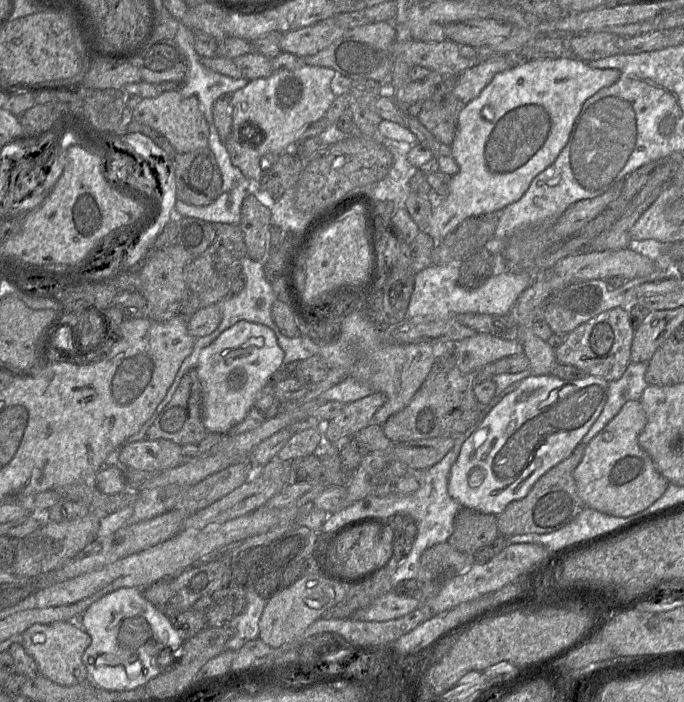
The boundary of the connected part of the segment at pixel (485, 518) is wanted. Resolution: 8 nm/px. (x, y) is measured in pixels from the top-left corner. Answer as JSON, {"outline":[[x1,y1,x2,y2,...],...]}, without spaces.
{"outline":[[461,507,454,517,454,531,447,542,460,552,474,554,498,535,496,515]]}

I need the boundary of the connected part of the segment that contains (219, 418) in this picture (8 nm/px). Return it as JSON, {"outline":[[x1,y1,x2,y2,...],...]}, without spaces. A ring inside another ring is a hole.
{"outline":[[241,320,202,349,196,365,202,386,202,421,209,433,227,434,254,406,269,377,283,365,284,351,269,327]]}

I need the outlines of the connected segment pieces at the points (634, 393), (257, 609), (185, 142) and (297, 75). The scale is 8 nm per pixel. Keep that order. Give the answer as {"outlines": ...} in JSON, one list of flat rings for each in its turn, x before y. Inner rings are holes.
{"outlines":[[[630,362,618,380,609,382,608,397,603,410,581,443,588,444,618,414,626,402,640,401,643,390,648,386,645,380,647,366,647,362]],[[244,587,247,593,247,604,240,615,235,615,229,624,233,628,233,637,227,643,227,650,238,651,245,643,259,638,259,621,269,599,261,597,253,587]],[[179,91,162,92,155,98,142,98,132,113,134,121,160,133,177,153,187,153,208,147,209,125,195,96,185,98]],[[302,64,292,70,274,71,270,76,253,79,232,94,232,135,240,140,240,129,244,124,254,126,260,133,259,144,256,146,261,156,264,154,280,155,290,151,298,142,300,133,310,124,324,118,336,95,332,91,331,81,336,71,323,66]]]}

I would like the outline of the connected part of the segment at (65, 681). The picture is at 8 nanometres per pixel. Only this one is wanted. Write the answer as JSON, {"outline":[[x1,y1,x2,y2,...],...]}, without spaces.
{"outline":[[80,619,79,622,35,624,21,635,22,646,37,663,39,674,62,686,76,685,88,678,82,656,91,644,91,637,80,625]]}

